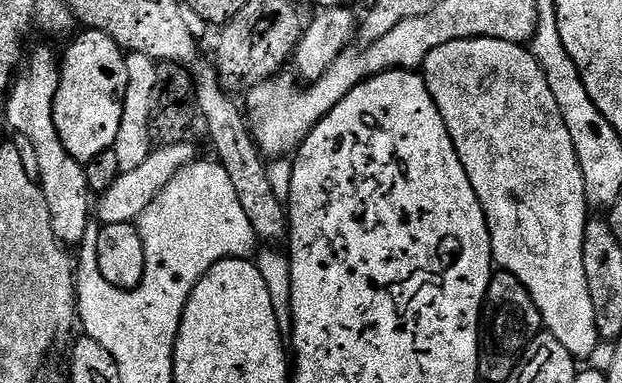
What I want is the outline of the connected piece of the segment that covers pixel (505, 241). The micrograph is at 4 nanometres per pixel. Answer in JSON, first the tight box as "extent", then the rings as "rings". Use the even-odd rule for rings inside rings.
{"extent":[421,37,601,359],"rings":[[[470,37],[453,43],[445,43],[437,47],[427,56],[427,62],[421,67],[421,76],[427,85],[429,95],[437,103],[437,111],[441,111],[441,119],[445,119],[445,127],[457,147],[457,155],[461,159],[461,167],[469,175],[469,183],[473,183],[473,191],[477,191],[477,199],[485,211],[485,219],[491,236],[491,255],[494,264],[500,270],[511,273],[529,291],[533,303],[537,303],[537,311],[541,311],[546,332],[552,333],[557,343],[563,344],[565,351],[572,353],[576,359],[588,359],[601,338],[597,331],[597,315],[593,315],[593,299],[589,299],[589,279],[585,279],[585,227],[589,220],[587,205],[589,194],[585,175],[581,171],[581,163],[577,159],[577,151],[573,147],[573,135],[569,135],[569,127],[561,115],[561,107],[557,107],[557,99],[553,99],[553,91],[549,91],[549,79],[545,79],[545,71],[530,48],[509,43],[492,37]]]}

